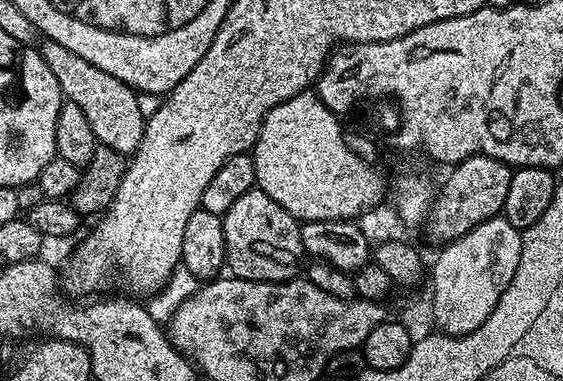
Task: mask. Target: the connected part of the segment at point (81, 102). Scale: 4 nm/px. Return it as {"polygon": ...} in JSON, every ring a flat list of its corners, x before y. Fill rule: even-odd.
{"polygon":[[42,39,39,51,43,62,47,62,47,70,55,74,55,82,59,82,59,90,65,100,75,102,87,122,91,122,91,130,95,134,98,145,115,150,120,156,129,158,137,151,139,142,143,142,143,130,146,119,139,110,138,93,128,88,119,78,111,78,107,70,99,70,99,66,91,66,87,58,79,58,67,46,59,46,59,42]]}

